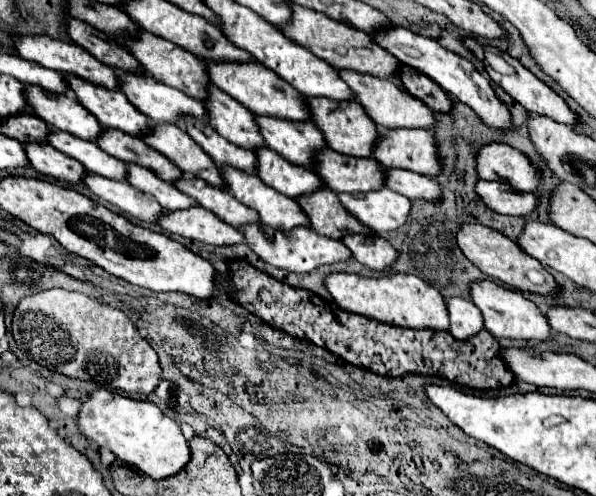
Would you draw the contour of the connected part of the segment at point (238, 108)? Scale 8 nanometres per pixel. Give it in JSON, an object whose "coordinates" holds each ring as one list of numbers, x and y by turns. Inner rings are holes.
{"coordinates":[[211,85,205,105,209,109,209,125,215,127,215,131,219,131,219,135,223,135,227,141,249,151,265,147,255,115,239,101,227,97,227,93]]}

